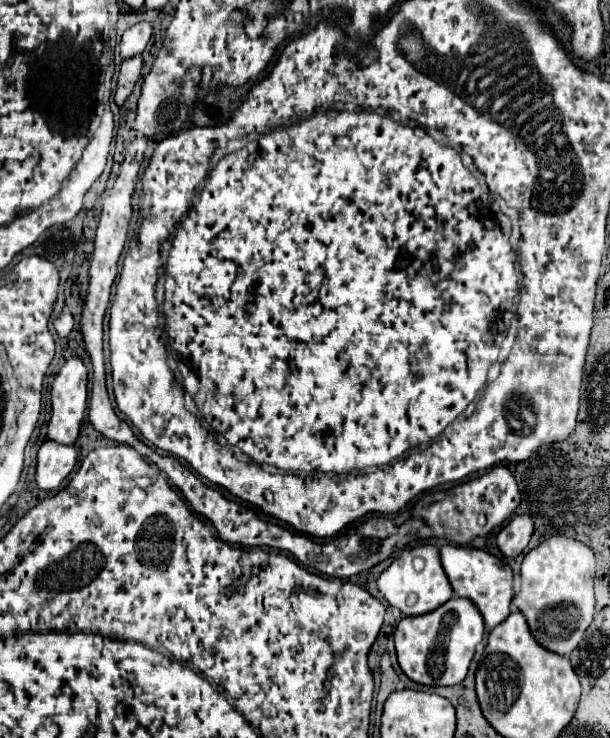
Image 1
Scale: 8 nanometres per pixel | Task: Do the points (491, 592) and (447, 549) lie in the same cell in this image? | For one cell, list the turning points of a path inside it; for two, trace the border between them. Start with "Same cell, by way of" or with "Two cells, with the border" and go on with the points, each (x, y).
Same cell, by way of (477, 569)

